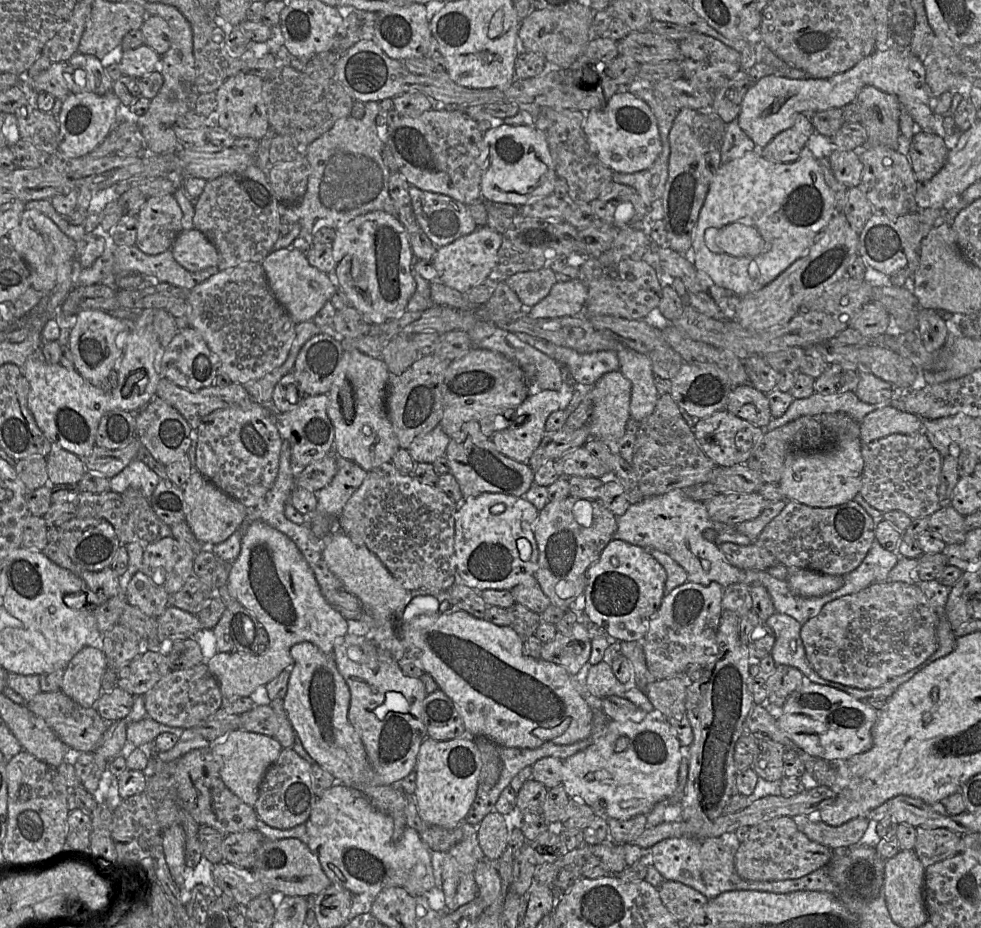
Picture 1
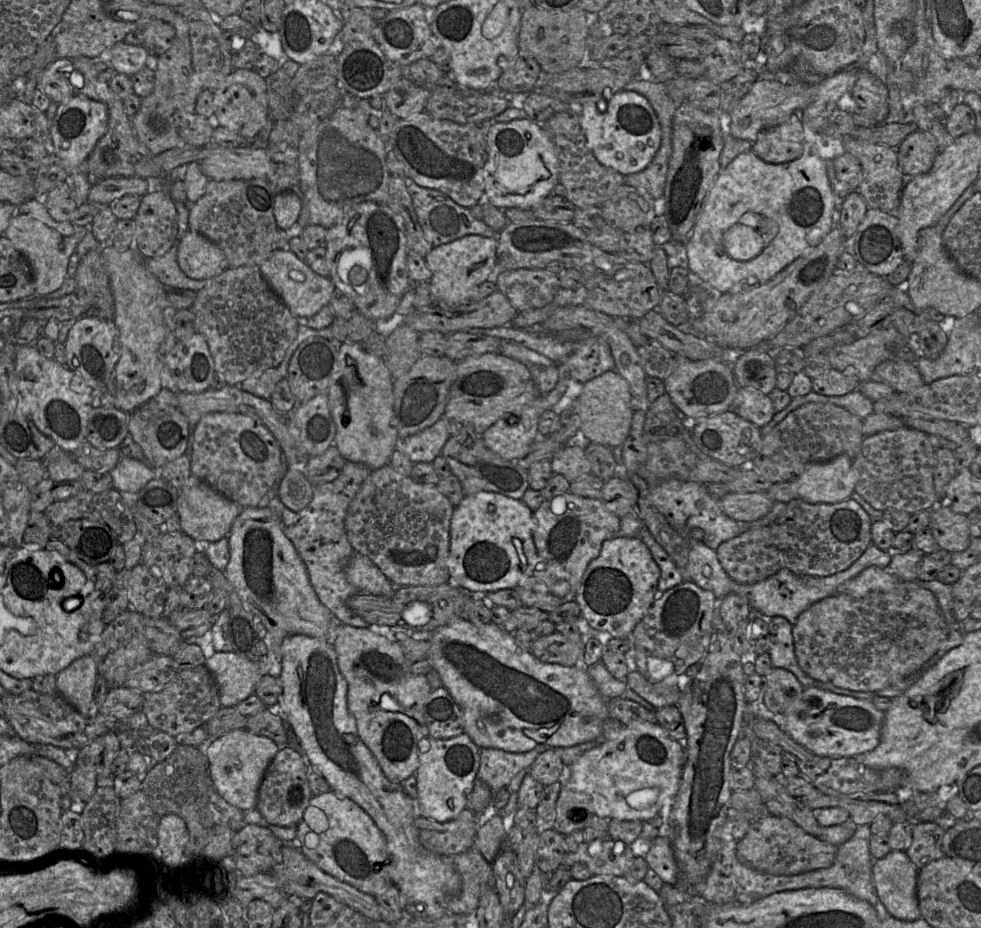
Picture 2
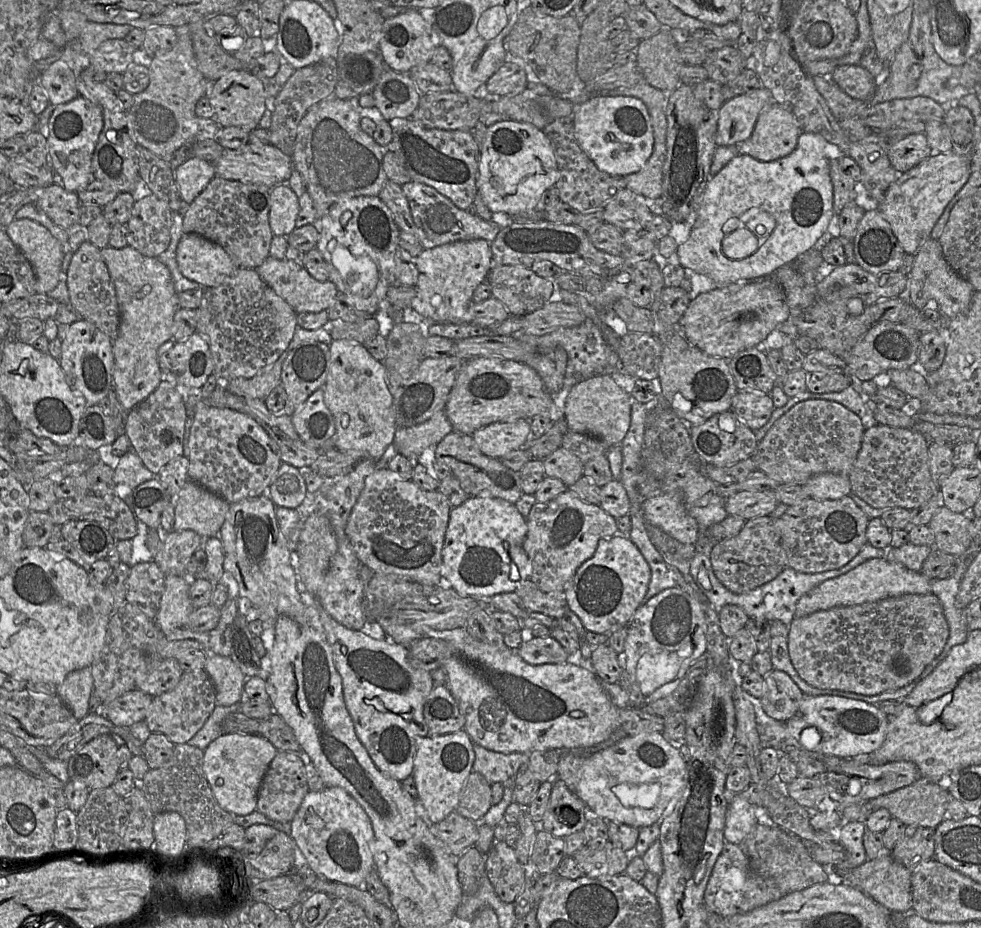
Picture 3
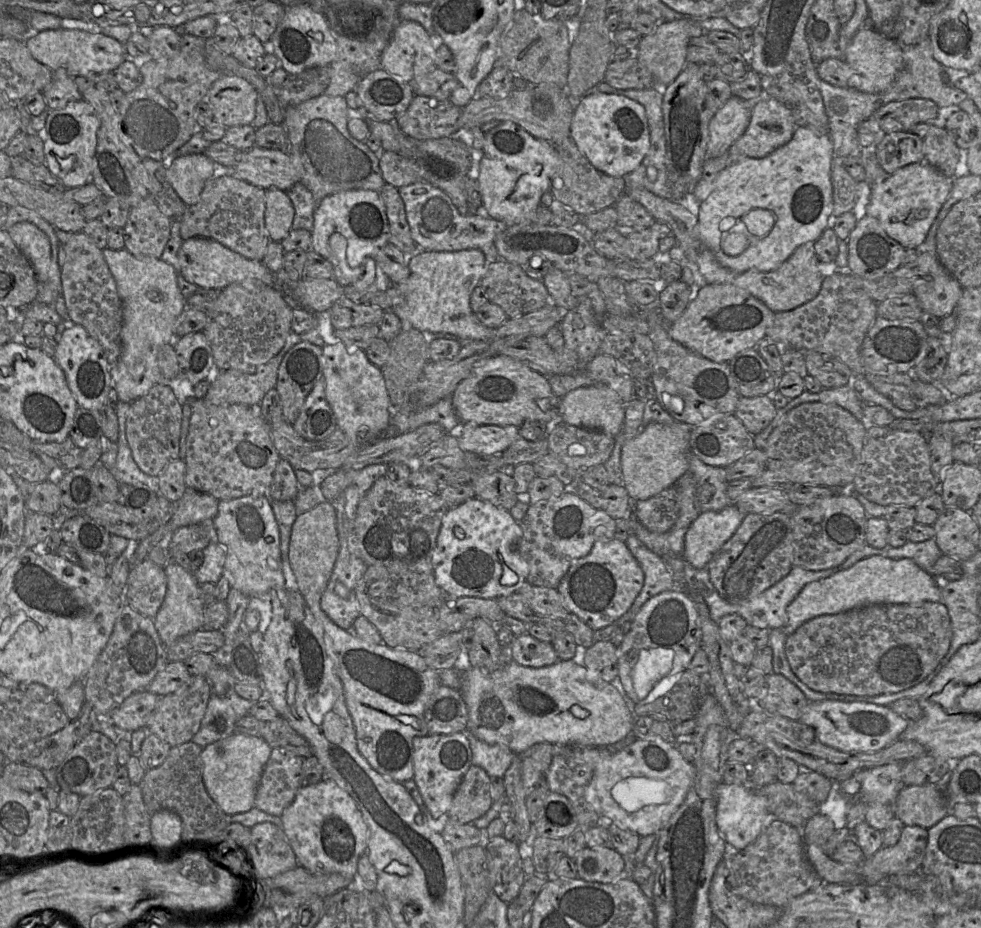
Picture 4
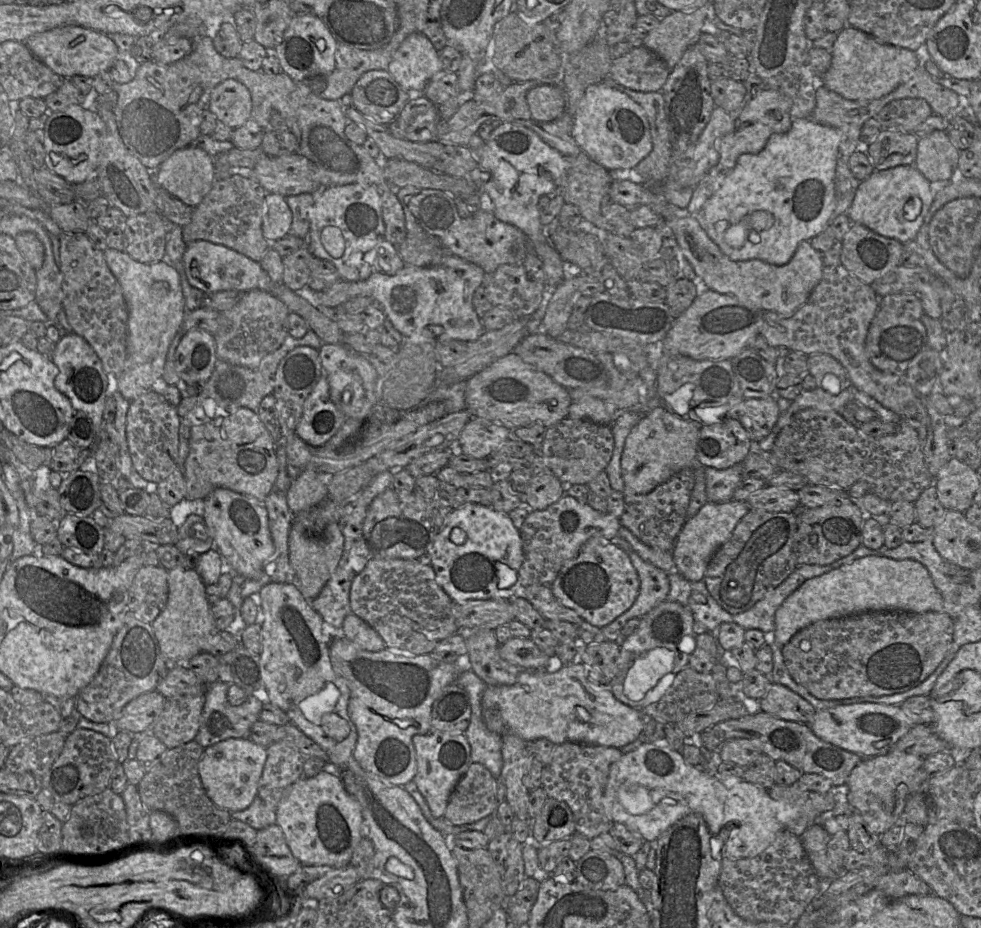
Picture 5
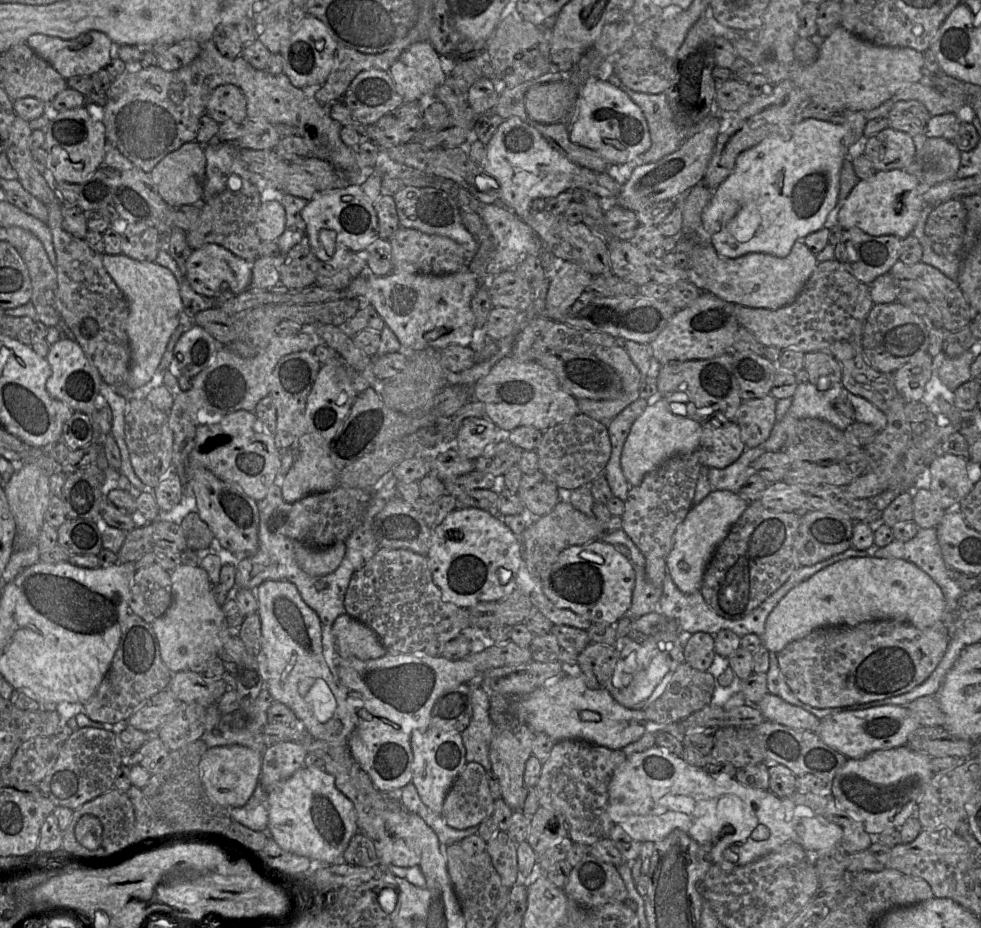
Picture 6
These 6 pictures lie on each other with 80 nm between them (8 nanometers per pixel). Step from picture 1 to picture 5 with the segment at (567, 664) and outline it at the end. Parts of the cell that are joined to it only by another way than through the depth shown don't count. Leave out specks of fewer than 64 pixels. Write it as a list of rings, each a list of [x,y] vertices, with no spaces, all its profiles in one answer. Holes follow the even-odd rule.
[[[512,637],[498,647],[500,657],[522,670],[545,670],[551,658],[530,638]]]

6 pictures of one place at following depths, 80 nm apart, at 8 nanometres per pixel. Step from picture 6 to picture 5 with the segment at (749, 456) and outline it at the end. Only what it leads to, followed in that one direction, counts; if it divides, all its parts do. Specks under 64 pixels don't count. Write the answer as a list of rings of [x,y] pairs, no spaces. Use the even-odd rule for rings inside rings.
[[[741,464],[727,469],[705,467],[707,501],[725,503],[733,497],[733,492],[743,479]]]

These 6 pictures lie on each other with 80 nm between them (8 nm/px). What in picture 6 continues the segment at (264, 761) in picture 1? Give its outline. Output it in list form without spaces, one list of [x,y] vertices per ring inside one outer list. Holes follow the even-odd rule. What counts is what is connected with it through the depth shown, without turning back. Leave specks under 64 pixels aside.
[[[241,745],[208,748],[200,764],[200,778],[207,795],[223,807],[242,807],[259,784],[262,752]]]

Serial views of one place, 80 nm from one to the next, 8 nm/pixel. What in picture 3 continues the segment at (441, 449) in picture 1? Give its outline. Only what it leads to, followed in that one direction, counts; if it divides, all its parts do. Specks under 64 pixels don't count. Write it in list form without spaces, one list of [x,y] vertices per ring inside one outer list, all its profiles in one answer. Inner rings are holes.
[[[440,410],[422,424],[397,426],[393,448],[410,460],[427,461],[431,467],[434,447],[452,432],[453,427],[445,410]]]

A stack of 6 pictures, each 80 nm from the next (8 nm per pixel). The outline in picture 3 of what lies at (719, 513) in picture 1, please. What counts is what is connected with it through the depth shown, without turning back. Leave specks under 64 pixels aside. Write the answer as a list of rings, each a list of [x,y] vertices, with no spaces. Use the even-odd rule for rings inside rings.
[[[773,490],[738,491],[725,499],[728,515],[740,516],[745,520],[769,516],[779,504]]]

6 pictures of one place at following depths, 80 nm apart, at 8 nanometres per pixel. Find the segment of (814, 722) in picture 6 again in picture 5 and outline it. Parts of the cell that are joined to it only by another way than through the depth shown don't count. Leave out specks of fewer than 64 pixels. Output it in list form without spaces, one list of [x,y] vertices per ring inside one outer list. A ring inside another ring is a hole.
[[[770,682],[759,710],[786,721],[809,724],[816,713],[814,707],[804,698],[784,685]]]

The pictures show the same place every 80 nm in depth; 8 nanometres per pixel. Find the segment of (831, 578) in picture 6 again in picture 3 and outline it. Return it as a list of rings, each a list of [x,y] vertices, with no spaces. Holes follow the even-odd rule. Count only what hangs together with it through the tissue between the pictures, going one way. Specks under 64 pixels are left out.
[[[884,558],[870,559],[839,577],[822,582],[803,595],[797,602],[795,618],[834,607],[861,605],[906,594],[930,594],[932,593],[930,581],[931,579],[922,573],[909,570],[900,563],[889,562]]]

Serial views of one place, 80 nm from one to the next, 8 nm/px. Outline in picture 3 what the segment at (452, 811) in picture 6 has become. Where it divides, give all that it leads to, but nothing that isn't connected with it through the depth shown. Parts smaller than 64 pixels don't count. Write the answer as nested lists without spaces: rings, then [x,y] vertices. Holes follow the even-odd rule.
[[[472,771],[461,790],[455,811],[473,822],[481,819],[492,806],[491,785],[481,774]]]

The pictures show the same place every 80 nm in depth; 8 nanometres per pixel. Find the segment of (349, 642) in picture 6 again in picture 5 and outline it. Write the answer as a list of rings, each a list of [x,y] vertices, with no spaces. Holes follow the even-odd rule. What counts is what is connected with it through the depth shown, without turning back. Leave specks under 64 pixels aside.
[[[348,614],[342,625],[344,638],[364,650],[377,652],[386,649],[381,636],[363,619],[355,614]]]

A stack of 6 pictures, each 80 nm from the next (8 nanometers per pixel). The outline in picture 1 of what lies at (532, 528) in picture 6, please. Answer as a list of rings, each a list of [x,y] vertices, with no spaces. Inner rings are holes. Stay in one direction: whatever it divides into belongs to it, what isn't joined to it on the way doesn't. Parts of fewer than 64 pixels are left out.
[[[567,498],[550,501],[541,511],[535,527],[539,565],[534,574],[551,604],[563,609],[583,596],[587,569],[597,562],[617,530],[618,518],[600,500]]]

